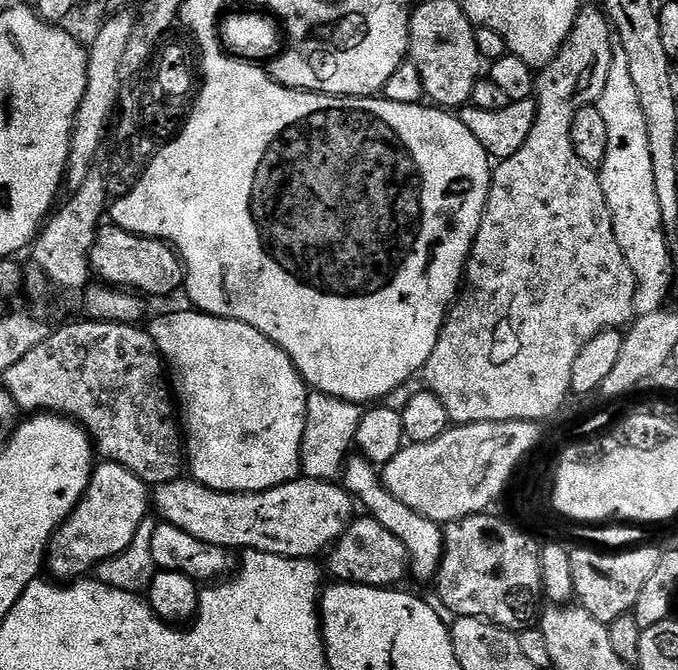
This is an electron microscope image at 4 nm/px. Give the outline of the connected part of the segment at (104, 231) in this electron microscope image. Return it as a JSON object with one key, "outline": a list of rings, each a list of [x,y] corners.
{"outline":[[[115,226],[101,227],[91,253],[91,271],[105,284],[131,290],[145,297],[168,296],[181,291],[186,280],[183,263],[171,244],[149,236],[135,236]]]}

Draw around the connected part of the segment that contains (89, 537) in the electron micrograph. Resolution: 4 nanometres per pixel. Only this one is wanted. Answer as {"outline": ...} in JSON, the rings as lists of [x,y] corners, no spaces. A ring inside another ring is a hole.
{"outline":[[[100,462],[93,467],[79,506],[61,522],[48,544],[46,572],[53,581],[75,582],[87,577],[106,558],[114,558],[134,542],[138,526],[150,516],[150,488],[126,466]]]}

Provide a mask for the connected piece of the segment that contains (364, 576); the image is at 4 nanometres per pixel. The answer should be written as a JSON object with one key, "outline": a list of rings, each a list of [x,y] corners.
{"outline":[[[369,514],[353,519],[342,538],[332,545],[327,553],[328,568],[335,579],[350,584],[365,584],[371,588],[392,588],[410,572],[409,555],[402,538],[396,537]]]}

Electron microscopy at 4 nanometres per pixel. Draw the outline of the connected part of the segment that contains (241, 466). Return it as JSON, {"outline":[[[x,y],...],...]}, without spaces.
{"outline":[[[187,310],[188,312],[168,312],[160,316],[152,325],[147,325],[146,331],[158,346],[163,356],[171,383],[174,385],[174,396],[178,401],[178,415],[182,421],[182,431],[186,441],[186,468],[191,479],[202,486],[210,486],[210,490],[219,492],[265,492],[297,479],[301,475],[300,451],[306,430],[308,417],[308,393],[310,391],[299,370],[292,365],[292,360],[270,338],[266,338],[254,326],[246,326],[237,320],[227,320],[224,316],[208,316],[204,312]]]}

